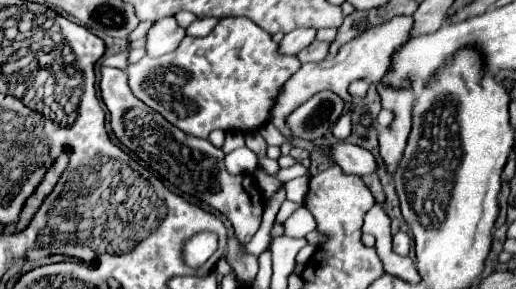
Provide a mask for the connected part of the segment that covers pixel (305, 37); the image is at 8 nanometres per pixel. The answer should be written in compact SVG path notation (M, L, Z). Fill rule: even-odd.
M300 27L284 35L280 43L280 51L288 55L298 55L304 47L308 47L316 39L316 29L314 27Z

